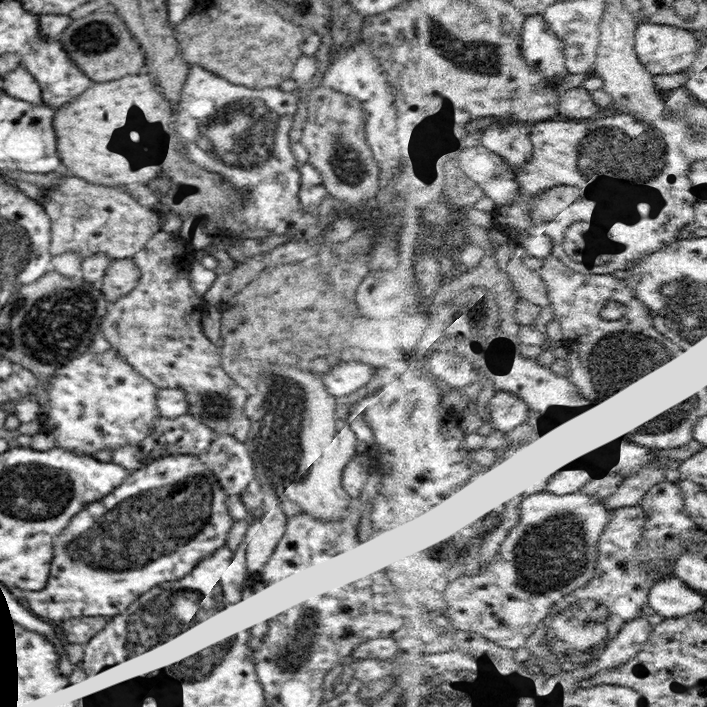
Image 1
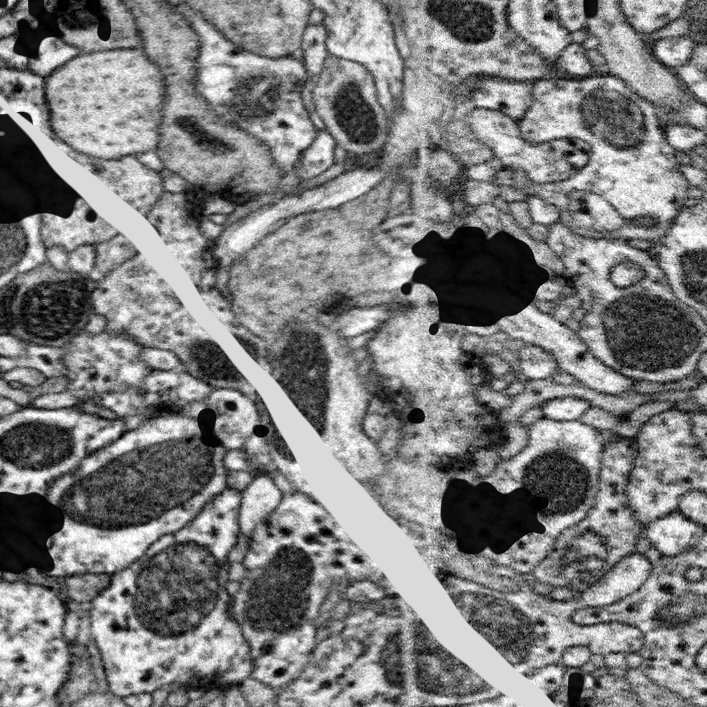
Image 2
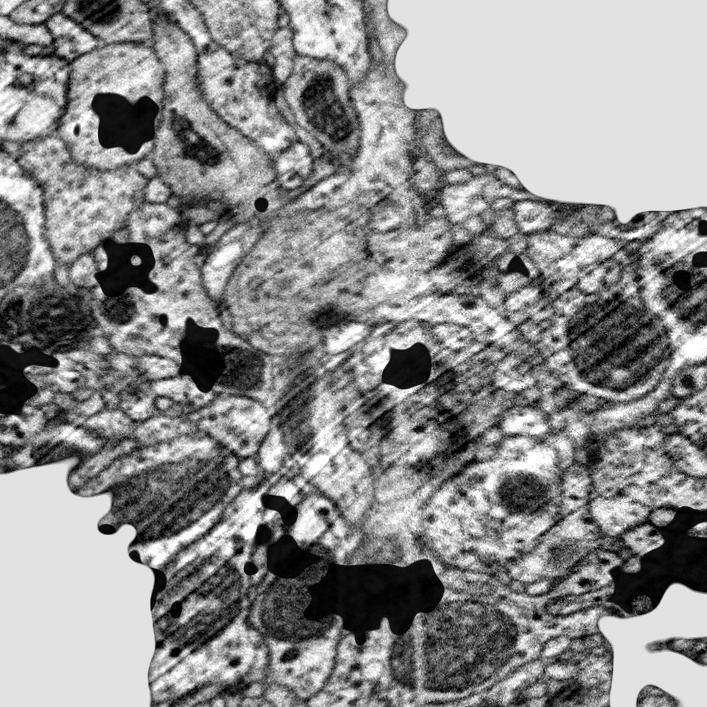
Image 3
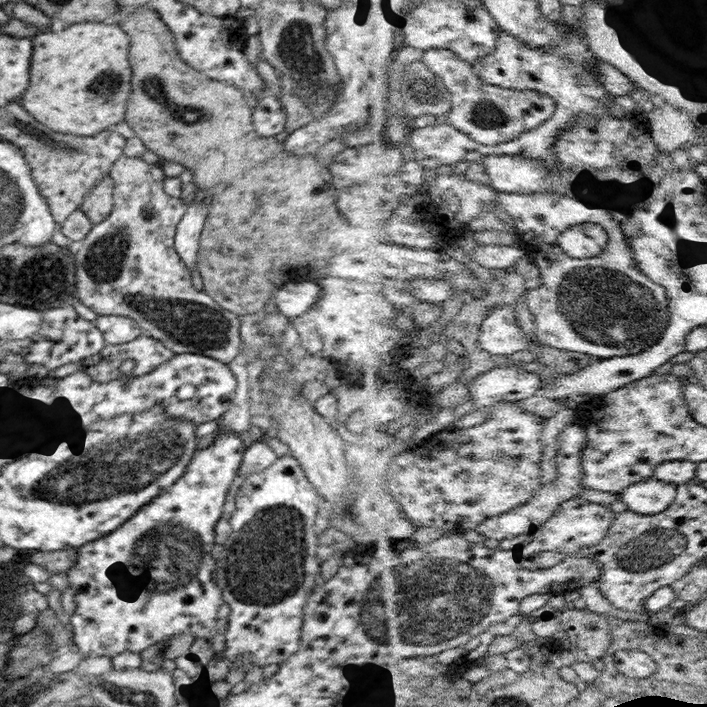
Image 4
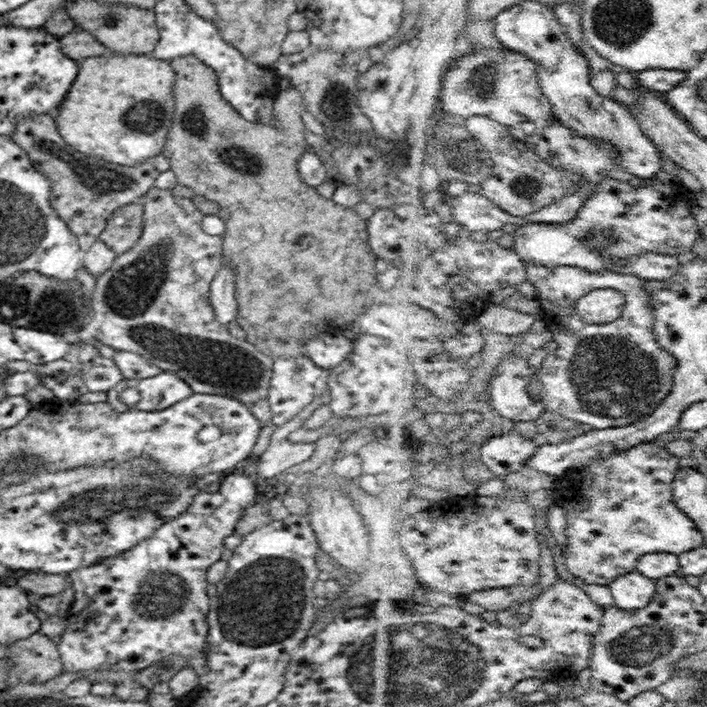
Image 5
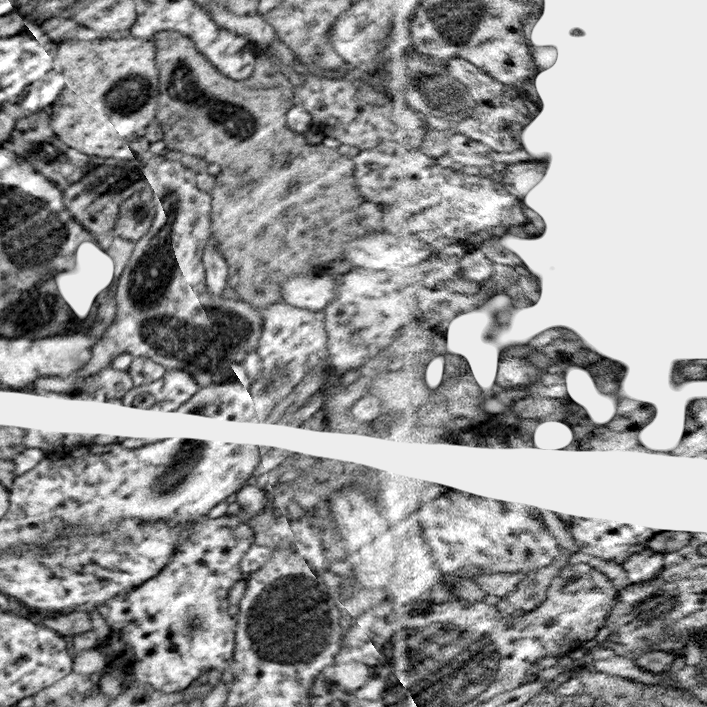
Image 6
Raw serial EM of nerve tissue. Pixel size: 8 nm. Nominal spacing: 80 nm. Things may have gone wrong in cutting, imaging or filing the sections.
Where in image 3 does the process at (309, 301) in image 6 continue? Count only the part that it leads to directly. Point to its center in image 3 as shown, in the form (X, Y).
(342, 337)

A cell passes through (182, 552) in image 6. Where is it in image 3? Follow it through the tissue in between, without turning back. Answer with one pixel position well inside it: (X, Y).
(191, 627)

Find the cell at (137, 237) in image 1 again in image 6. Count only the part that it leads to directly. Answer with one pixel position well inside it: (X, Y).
(94, 189)

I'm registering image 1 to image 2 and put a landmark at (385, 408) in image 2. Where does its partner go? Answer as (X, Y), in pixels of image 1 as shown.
(366, 463)

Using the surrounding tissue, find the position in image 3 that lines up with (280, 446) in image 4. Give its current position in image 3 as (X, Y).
(309, 486)

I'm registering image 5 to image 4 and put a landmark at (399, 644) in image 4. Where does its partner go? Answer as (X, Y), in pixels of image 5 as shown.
(383, 704)

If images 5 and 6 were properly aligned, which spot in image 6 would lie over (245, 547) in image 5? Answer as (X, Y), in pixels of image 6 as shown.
(266, 563)

